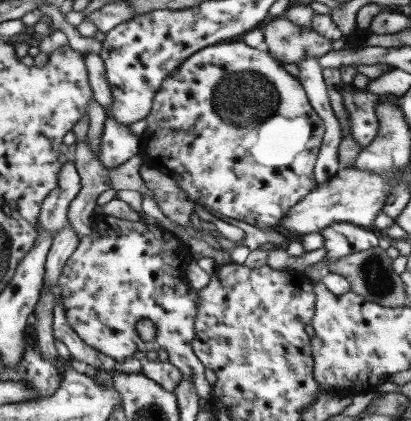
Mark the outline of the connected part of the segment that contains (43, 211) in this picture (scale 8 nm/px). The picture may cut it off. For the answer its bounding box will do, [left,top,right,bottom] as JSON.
[38,162,81,236]

